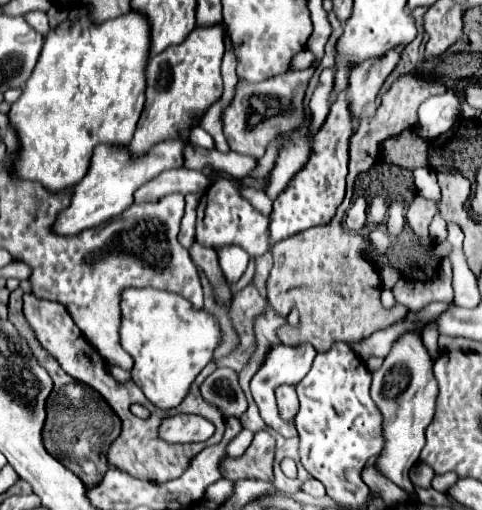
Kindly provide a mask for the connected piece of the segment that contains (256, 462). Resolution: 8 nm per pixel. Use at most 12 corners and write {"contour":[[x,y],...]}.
{"contour":[[267,431],[241,459],[227,459],[223,477],[273,481],[275,437]]}

